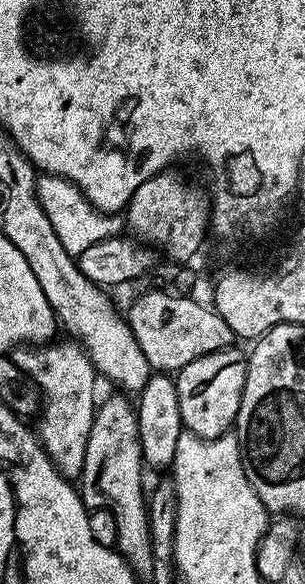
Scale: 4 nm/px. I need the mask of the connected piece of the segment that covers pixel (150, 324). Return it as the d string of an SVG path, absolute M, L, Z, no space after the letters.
M144 293L129 307L128 313L126 309L130 331L138 339L138 347L142 347L142 355L146 355L152 370L172 375L194 363L194 359L202 359L202 355L233 348L230 327L211 304L203 305L188 297L192 295L172 293Z

